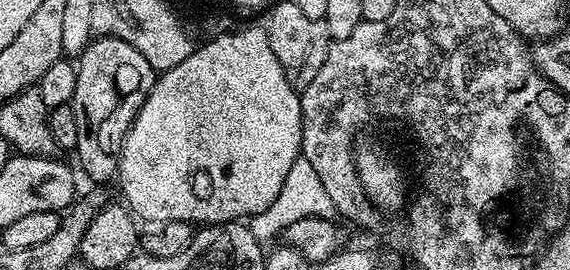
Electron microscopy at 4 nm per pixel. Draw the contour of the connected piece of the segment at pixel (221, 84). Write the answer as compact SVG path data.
M244 26L242 29L235 31L231 34L216 34L216 39L211 39L207 44L196 46L195 50L191 52L189 57L185 57L185 61L181 61L181 65L173 65L173 69L162 72L156 78L153 89L149 93L149 97L145 101L145 105L141 105L141 109L137 113L137 117L133 121L133 125L129 129L129 133L125 137L123 142L123 148L119 154L119 170L117 172L117 184L123 190L123 195L126 206L130 208L132 212L140 220L148 219L148 224L158 225L161 223L168 223L169 221L185 221L192 225L210 225L212 223L230 223L232 221L243 221L248 217L246 215L254 215L259 217L263 212L267 211L274 202L277 200L277 195L281 193L282 185L285 184L285 177L289 174L289 169L292 168L296 158L301 155L301 129L303 128L303 118L301 117L301 105L299 104L300 92L296 91L293 85L289 85L289 81L285 77L285 73L281 69L281 61L277 61L277 57L273 54L273 49L269 49L269 37L267 36L266 30L262 26L259 27L247 27Z

